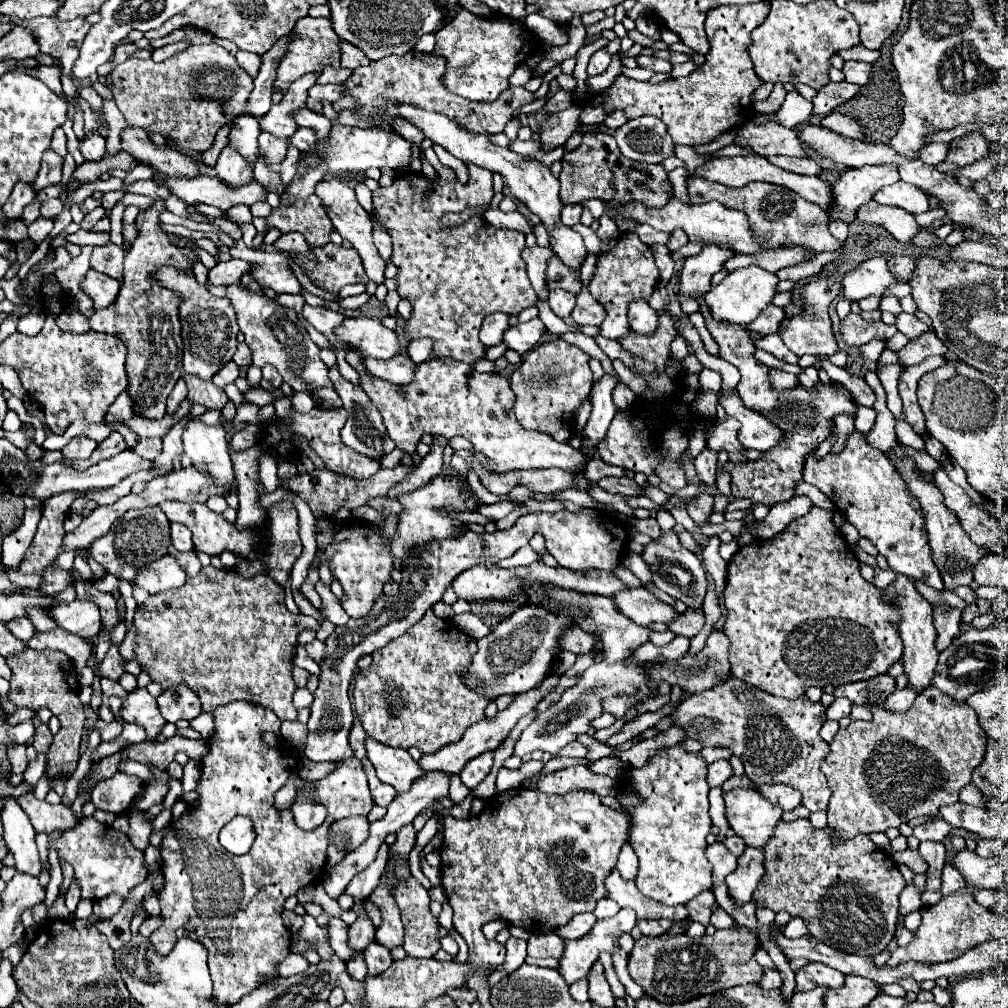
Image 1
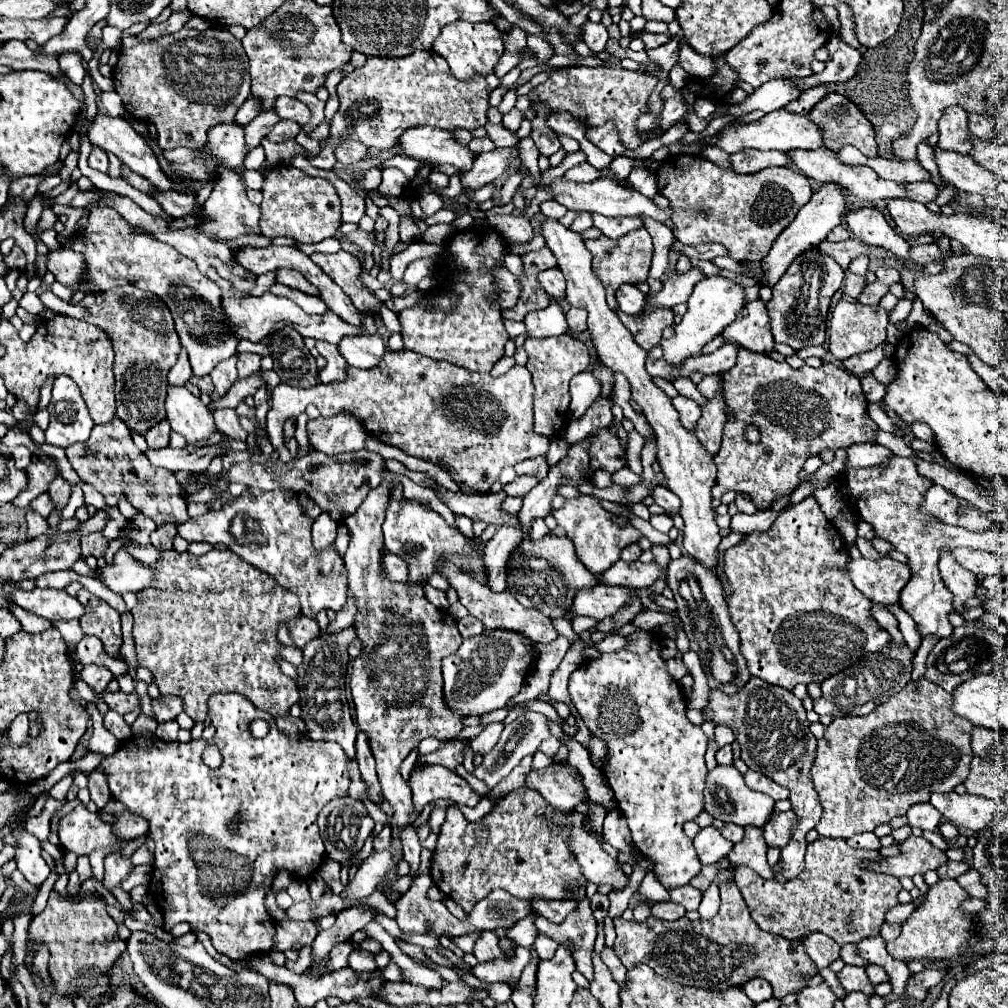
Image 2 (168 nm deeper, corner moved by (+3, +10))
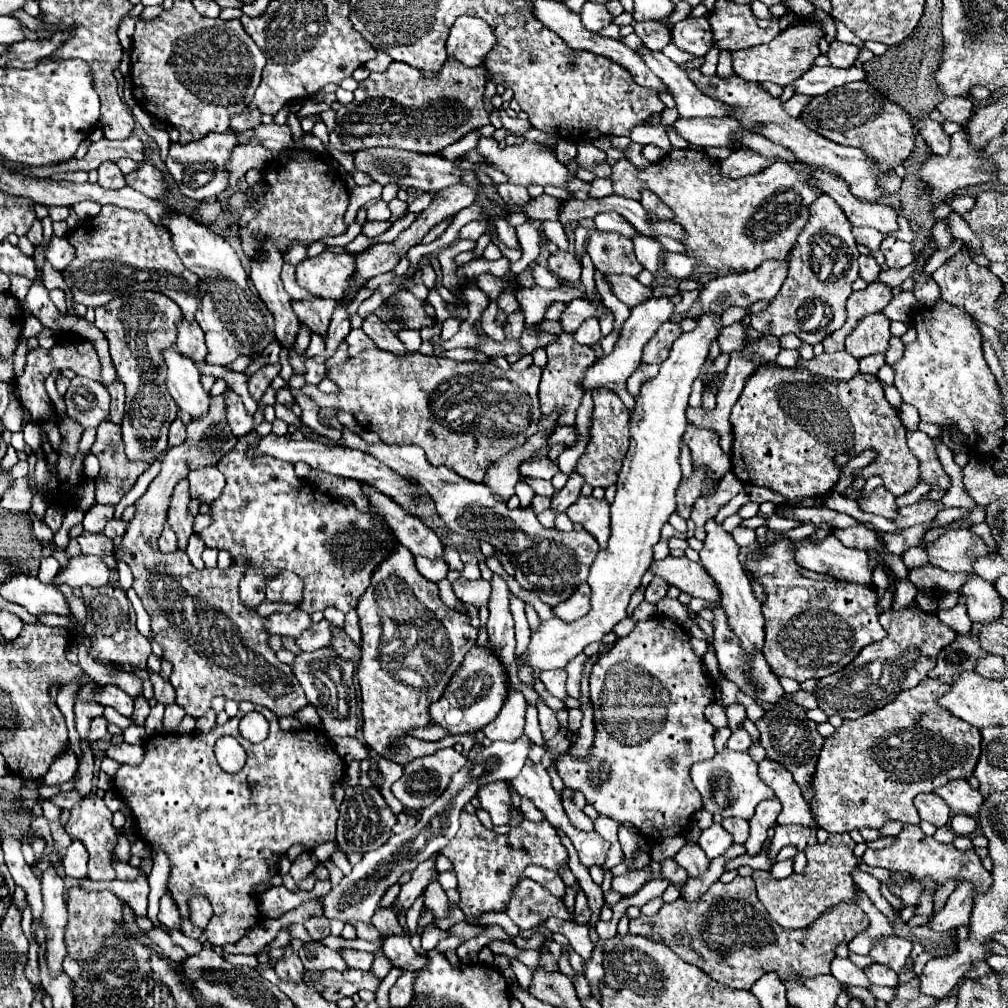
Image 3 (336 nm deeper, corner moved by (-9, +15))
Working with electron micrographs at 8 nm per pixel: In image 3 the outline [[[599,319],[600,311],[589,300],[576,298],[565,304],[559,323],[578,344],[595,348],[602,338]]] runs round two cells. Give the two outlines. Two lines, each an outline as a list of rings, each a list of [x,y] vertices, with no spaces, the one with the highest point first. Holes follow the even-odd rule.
[[[576,298],[565,304],[564,314],[561,314],[559,323],[563,332],[573,334],[588,318],[600,319],[600,311],[589,300]]]
[[[588,318],[587,321],[583,321],[580,327],[572,334],[574,340],[580,345],[595,348],[602,338],[598,320],[599,319]]]

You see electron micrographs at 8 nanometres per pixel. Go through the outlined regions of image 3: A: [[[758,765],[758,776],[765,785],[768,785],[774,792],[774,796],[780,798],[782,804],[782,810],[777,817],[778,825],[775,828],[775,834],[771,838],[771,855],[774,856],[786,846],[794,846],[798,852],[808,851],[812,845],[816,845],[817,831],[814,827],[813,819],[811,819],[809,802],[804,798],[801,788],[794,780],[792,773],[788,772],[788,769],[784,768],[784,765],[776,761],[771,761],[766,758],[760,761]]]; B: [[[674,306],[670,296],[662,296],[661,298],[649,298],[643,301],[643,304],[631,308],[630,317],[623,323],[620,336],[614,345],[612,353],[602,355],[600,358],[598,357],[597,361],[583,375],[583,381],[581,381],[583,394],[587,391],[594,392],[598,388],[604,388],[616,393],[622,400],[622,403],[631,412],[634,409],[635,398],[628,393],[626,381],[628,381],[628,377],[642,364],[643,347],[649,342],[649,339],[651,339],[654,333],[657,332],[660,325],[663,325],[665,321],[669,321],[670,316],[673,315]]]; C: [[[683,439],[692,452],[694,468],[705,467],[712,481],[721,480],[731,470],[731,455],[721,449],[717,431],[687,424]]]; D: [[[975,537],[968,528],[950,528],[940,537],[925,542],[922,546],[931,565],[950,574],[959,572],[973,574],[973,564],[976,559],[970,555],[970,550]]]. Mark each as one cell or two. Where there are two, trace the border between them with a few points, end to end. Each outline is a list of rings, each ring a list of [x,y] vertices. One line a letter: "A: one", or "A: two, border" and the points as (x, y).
A: two, border (778, 825), (799, 824), (813, 827)
B: one
C: one
D: one

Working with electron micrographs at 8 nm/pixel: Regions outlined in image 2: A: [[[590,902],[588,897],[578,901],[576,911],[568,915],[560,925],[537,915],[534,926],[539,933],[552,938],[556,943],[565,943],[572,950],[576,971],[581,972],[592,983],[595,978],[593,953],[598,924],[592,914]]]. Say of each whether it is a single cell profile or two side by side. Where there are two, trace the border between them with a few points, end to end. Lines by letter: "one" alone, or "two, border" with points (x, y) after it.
A: one

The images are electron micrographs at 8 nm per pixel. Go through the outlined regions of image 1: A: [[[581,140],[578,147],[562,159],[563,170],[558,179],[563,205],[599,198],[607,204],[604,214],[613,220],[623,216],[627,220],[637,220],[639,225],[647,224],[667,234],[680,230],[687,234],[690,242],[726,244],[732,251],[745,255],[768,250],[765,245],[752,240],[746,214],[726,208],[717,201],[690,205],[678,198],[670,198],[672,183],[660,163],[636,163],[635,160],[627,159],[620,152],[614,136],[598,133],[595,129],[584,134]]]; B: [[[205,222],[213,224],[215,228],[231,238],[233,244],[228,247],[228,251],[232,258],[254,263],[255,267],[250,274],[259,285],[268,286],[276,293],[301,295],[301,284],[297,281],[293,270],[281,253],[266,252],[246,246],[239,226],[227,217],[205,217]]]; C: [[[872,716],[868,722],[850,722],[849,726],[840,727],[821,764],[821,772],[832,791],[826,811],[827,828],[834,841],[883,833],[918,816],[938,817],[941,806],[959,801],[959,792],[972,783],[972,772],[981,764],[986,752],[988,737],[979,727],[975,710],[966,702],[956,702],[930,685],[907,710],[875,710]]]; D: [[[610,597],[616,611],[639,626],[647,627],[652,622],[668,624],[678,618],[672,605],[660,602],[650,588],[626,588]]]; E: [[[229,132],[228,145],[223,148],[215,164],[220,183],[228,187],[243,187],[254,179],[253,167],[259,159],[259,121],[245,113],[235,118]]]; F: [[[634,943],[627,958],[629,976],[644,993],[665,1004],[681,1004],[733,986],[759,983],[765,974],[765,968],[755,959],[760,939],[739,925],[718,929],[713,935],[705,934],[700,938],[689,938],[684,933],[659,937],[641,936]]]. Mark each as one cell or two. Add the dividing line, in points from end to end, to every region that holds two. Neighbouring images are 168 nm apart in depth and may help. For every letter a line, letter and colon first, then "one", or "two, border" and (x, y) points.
A: two, border (670, 198), (661, 207), (647, 206), (634, 200), (618, 203), (610, 199), (605, 202)
B: one
C: one
D: one
E: two, border (227, 145), (230, 145), (252, 168)
F: one

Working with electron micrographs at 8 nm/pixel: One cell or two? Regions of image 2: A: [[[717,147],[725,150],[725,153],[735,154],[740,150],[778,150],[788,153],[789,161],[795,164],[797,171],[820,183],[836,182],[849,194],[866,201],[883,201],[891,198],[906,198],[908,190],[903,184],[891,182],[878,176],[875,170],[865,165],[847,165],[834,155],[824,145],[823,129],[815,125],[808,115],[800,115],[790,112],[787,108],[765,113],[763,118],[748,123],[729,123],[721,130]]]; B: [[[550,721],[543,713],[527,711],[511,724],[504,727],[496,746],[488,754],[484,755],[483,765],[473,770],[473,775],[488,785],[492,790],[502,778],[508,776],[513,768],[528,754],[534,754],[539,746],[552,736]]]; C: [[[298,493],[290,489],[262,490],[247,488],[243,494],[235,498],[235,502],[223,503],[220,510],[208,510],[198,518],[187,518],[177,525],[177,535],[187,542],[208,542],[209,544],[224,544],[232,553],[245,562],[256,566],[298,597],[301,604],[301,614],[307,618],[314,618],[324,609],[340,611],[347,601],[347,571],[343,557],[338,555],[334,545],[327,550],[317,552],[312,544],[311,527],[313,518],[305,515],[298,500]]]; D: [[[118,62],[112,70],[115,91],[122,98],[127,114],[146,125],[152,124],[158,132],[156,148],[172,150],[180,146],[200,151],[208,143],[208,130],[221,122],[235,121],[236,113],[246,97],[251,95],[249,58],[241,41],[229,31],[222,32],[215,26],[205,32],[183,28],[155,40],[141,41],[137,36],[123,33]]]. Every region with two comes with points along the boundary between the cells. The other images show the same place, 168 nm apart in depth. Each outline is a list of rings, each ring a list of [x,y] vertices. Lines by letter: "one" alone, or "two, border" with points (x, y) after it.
A: two, border (824, 147), (789, 149), (786, 152)
B: one
C: one
D: one

